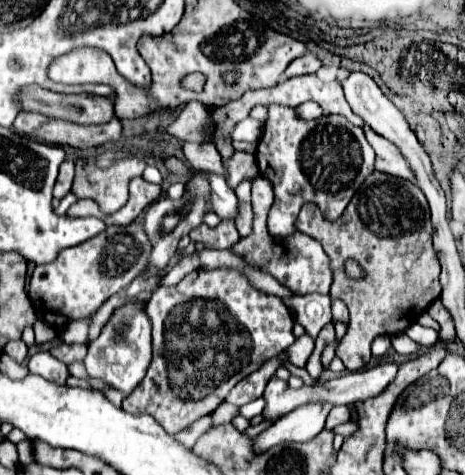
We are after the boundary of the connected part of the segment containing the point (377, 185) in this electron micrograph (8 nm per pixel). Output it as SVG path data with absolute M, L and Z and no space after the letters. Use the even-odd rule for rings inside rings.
M373 172L353 196L353 210L349 210L349 214L345 212L339 220L329 222L314 203L307 203L295 220L295 228L321 242L331 258L335 282L331 284L329 296L333 300L343 300L351 316L347 334L335 348L335 354L349 372L361 370L369 362L373 338L405 332L441 294L441 264L431 242L433 230L427 198L411 180ZM347 258L363 266L363 280L345 276L343 264Z

